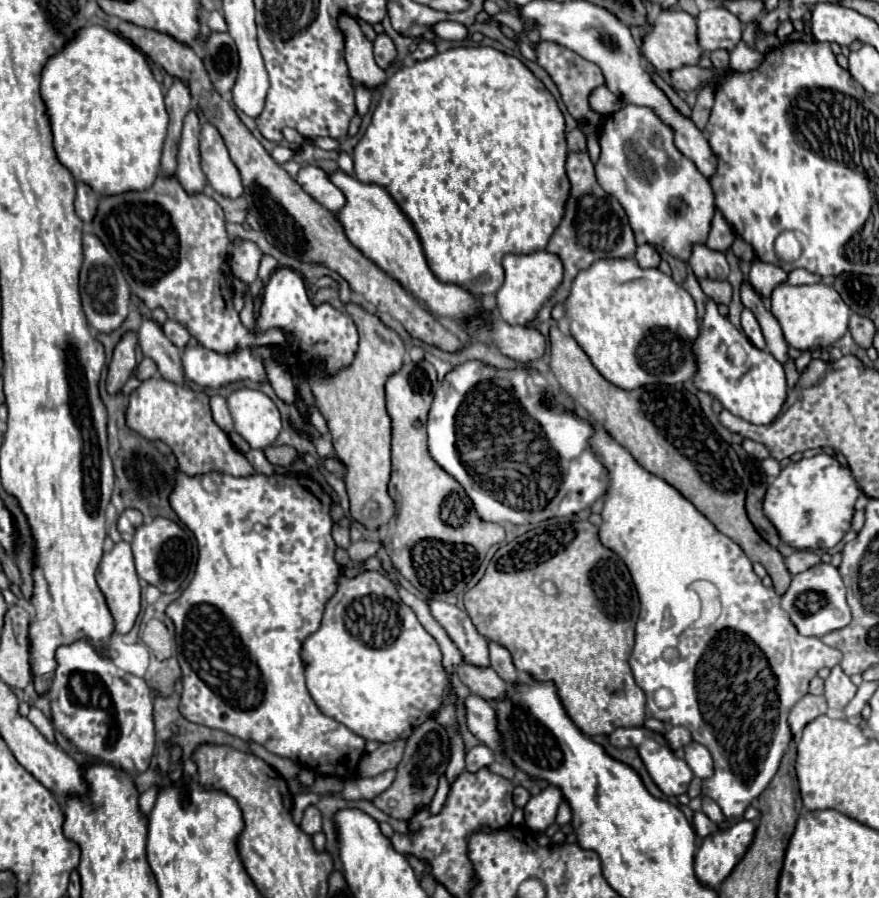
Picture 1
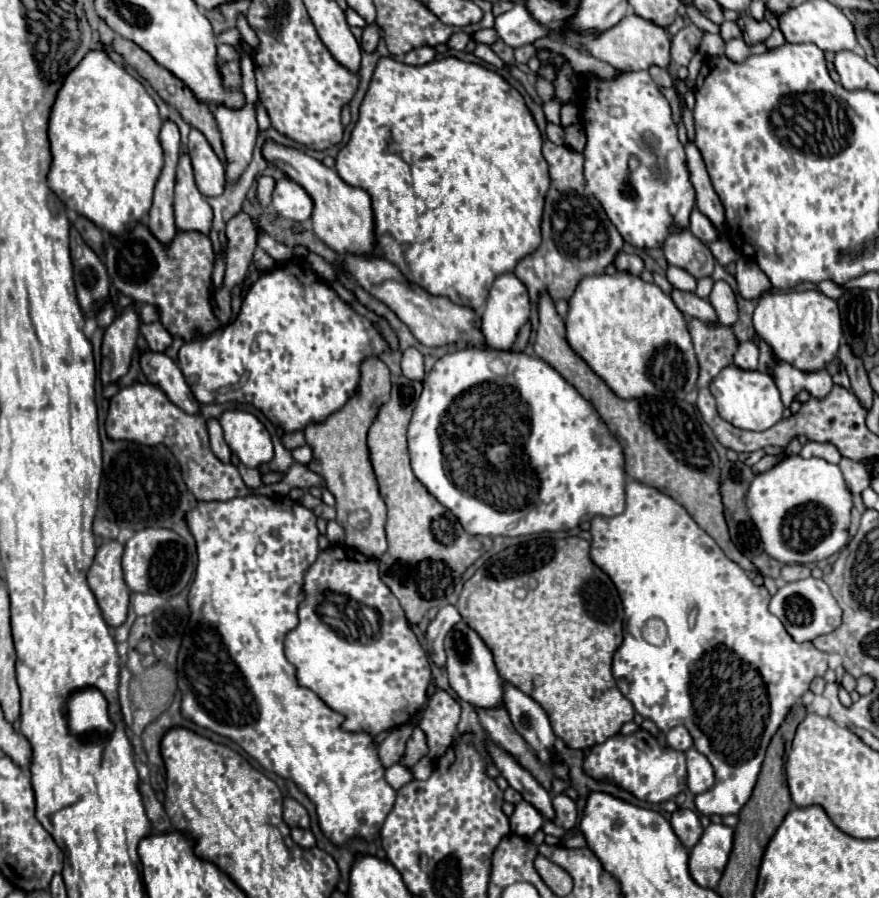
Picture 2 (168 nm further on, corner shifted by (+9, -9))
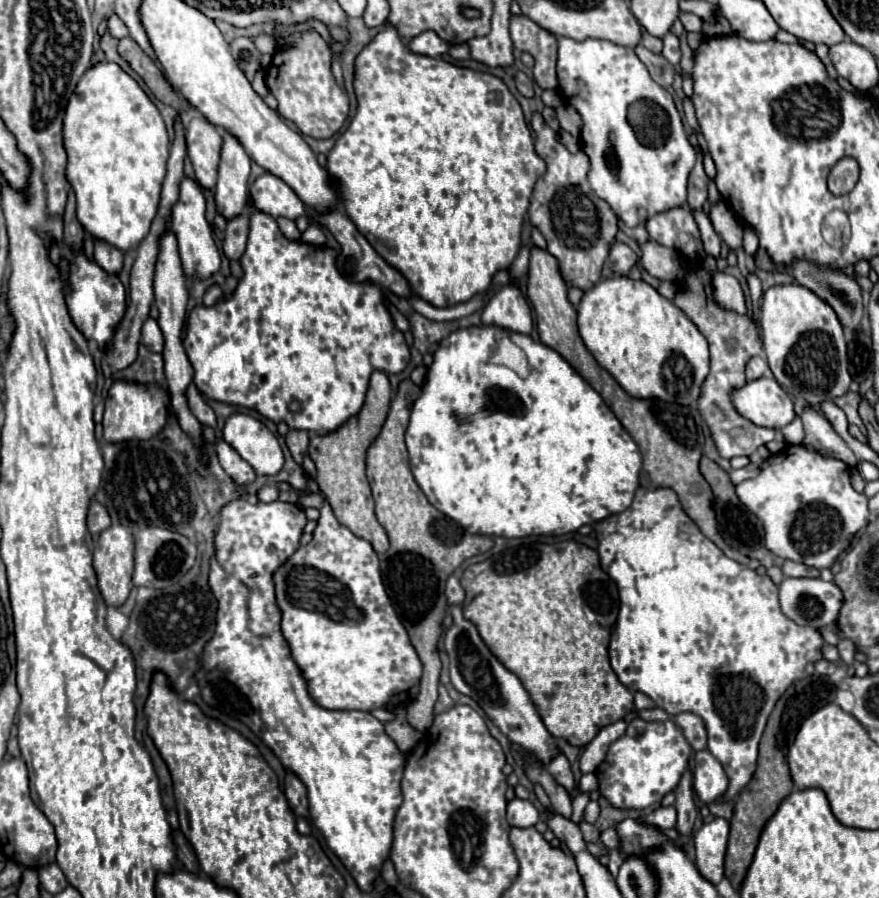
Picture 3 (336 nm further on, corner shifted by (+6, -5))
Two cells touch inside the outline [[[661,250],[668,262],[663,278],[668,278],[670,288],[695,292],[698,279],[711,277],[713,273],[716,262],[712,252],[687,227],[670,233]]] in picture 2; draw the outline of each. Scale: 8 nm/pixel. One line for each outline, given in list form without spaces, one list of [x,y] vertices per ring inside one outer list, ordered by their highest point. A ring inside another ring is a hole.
[[[690,229],[675,231],[666,238],[662,249],[666,261],[691,274],[695,281],[711,277],[715,261],[713,254],[702,240],[694,237]]]
[[[668,264],[663,278],[668,278],[670,288],[676,288],[684,292],[695,292],[695,288],[697,287],[695,278],[686,272],[686,270],[678,268],[678,266]]]

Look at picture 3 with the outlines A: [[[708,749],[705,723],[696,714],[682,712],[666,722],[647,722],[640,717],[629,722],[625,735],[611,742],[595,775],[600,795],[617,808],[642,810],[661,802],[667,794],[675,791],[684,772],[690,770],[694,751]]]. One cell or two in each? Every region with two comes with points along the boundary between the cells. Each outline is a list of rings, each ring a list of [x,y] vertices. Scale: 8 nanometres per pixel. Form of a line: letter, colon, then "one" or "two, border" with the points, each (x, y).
A: two, border (671, 718), (682, 735), (693, 751)

